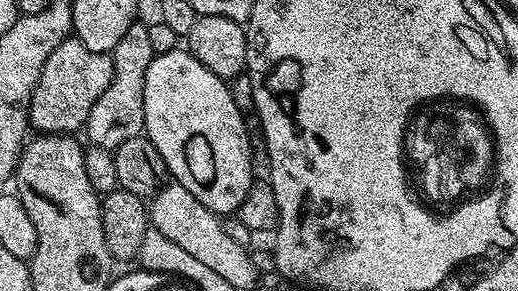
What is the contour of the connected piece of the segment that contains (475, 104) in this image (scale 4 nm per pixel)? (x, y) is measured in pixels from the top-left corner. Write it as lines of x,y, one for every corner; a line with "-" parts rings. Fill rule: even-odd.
439,92
439,96
415,100
411,119
399,132
399,145
407,200
423,206
423,216
431,216
431,220
451,220
467,204
479,204
499,188
499,132
495,132
487,108
471,96

